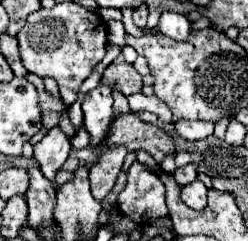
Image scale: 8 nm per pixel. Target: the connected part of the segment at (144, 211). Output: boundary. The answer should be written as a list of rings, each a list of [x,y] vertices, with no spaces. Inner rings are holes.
[[[134,161],[126,175],[126,187],[118,195],[120,213],[140,225],[152,219],[168,217],[168,207],[164,201],[166,189],[158,175],[140,161]]]

